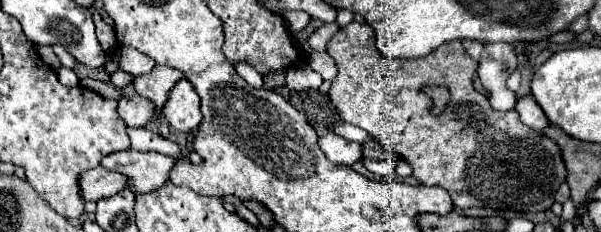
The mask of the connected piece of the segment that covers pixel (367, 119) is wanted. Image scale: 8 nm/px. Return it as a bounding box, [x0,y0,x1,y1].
[326,22,566,214]

